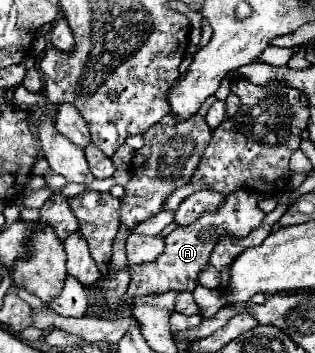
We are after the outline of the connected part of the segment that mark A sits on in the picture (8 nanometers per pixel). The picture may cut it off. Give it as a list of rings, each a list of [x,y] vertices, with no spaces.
[[[236,191],[224,197],[224,203],[210,213],[200,215],[200,219],[192,221],[186,227],[176,227],[170,235],[164,237],[164,253],[154,263],[142,263],[130,267],[130,287],[128,297],[142,297],[154,293],[168,293],[168,291],[194,291],[198,287],[198,275],[208,265],[208,255],[212,255],[212,247],[220,235],[232,237],[248,237],[252,229],[256,229],[264,219],[264,213],[258,209],[256,193],[250,191]]]

